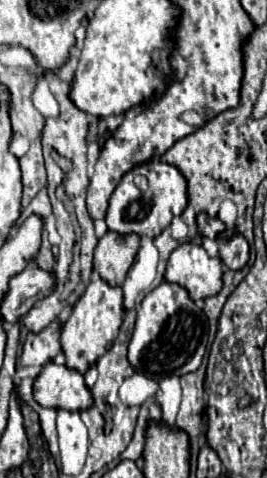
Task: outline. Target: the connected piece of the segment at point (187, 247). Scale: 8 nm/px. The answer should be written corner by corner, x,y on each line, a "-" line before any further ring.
183,242
169,256
165,280
185,286
193,300
209,298
223,286
223,262
211,258
201,244

